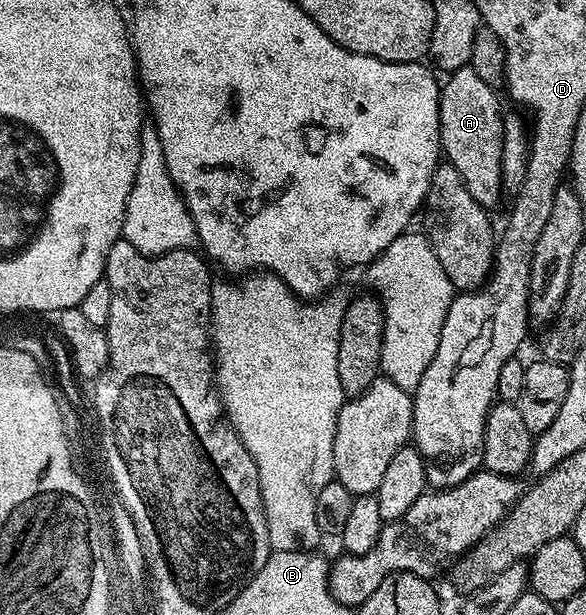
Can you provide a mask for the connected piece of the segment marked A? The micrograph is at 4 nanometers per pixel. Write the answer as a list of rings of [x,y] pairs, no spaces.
[[[468,65],[450,72],[442,80],[439,92],[439,142],[446,162],[461,173],[465,189],[473,201],[494,209],[505,195],[501,181],[501,141],[504,112],[499,112],[496,88],[485,85]]]

